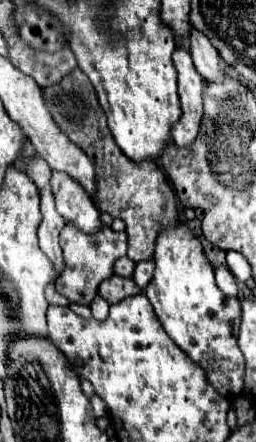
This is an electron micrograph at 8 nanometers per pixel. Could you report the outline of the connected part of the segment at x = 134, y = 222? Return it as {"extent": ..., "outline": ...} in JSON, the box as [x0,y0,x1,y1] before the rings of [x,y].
{"extent":[41,70,179,262],"outline":[[[71,70],[67,76],[63,76],[63,80],[51,88],[41,88],[43,92],[43,100],[55,120],[55,124],[59,124],[59,128],[75,142],[79,144],[79,148],[83,148],[83,152],[91,158],[91,162],[95,164],[95,196],[93,196],[93,204],[99,210],[109,212],[113,218],[121,218],[127,224],[127,242],[129,242],[129,250],[127,256],[133,262],[141,262],[141,260],[153,260],[153,250],[155,250],[155,240],[161,228],[165,226],[173,226],[179,222],[179,210],[177,210],[177,202],[175,202],[175,194],[163,174],[163,170],[157,166],[157,162],[153,160],[145,160],[143,164],[135,164],[133,160],[129,160],[121,148],[115,144],[109,128],[107,128],[107,120],[105,120],[105,112],[97,102],[97,94],[89,82],[89,78],[79,70]]]}

